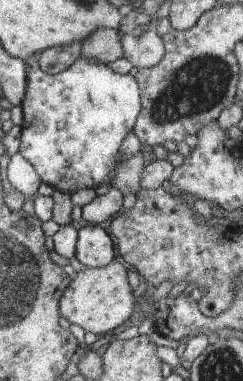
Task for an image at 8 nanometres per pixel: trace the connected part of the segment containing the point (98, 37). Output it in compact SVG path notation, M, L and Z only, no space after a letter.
M99 29L82 43L80 57L111 63L124 56L122 37L117 29Z

